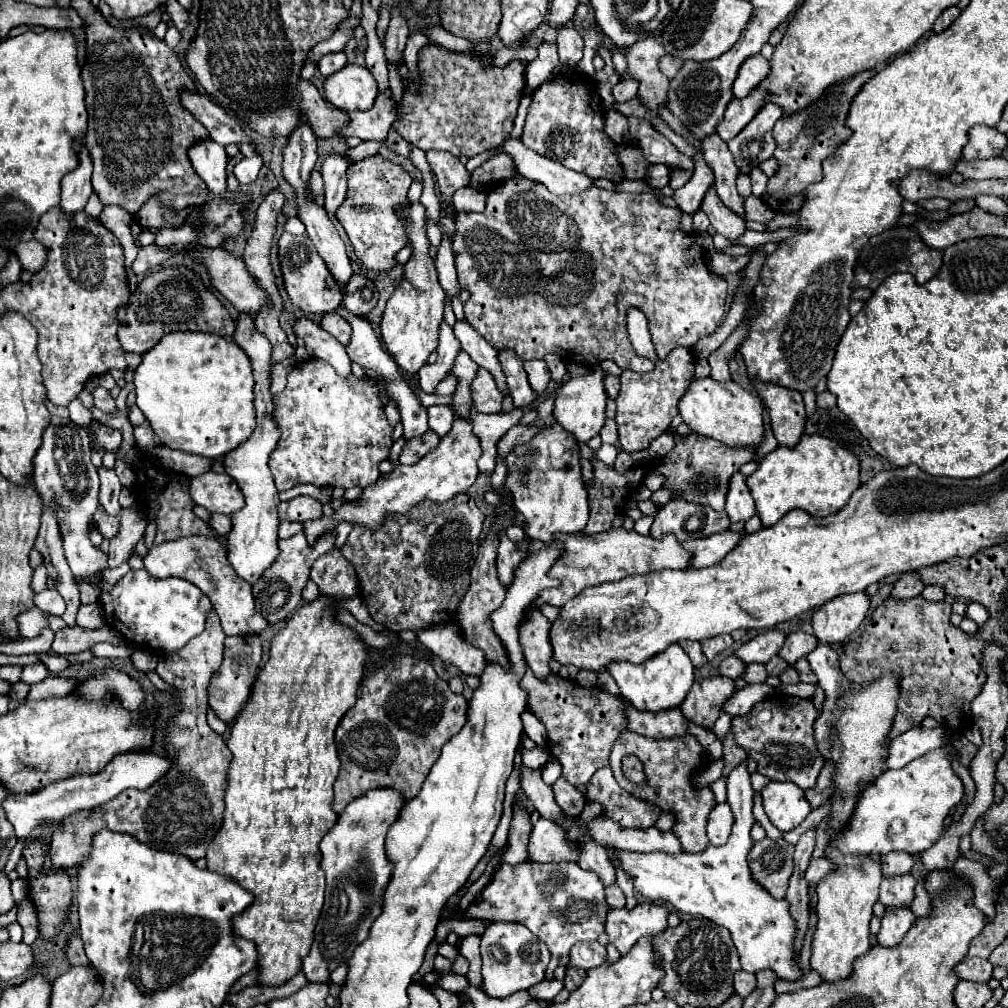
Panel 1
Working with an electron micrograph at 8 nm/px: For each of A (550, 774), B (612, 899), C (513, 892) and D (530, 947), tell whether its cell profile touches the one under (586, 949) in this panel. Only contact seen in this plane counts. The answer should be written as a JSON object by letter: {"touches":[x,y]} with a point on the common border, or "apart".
{"A":"apart","B":"apart","C":{"touches":[581,941]},"D":"apart"}

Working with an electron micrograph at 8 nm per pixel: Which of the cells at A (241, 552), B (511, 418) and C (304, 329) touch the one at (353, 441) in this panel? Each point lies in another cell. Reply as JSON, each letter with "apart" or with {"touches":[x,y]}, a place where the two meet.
{"A":{"touches":[276,445]},"B":"apart","C":{"touches":[332,365]}}

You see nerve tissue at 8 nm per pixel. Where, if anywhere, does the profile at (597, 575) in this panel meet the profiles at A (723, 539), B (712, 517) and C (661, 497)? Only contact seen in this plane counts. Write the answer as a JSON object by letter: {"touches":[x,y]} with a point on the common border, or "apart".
{"A":{"touches":[688,551]},"B":{"touches":[666,533]},"C":"apart"}

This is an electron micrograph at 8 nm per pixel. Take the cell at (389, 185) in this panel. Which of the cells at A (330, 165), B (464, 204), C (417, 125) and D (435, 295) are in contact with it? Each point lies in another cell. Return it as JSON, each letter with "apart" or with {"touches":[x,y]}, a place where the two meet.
{"A":{"touches":[346,188]},"B":"apart","C":"apart","D":{"touches":[402,220]}}

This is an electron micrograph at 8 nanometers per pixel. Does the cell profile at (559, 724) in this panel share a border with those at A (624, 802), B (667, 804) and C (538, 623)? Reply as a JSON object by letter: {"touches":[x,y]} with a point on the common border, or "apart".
{"A":{"touches":[595,772]},"B":{"touches":[612,747]},"C":{"touches":[536,676]}}

